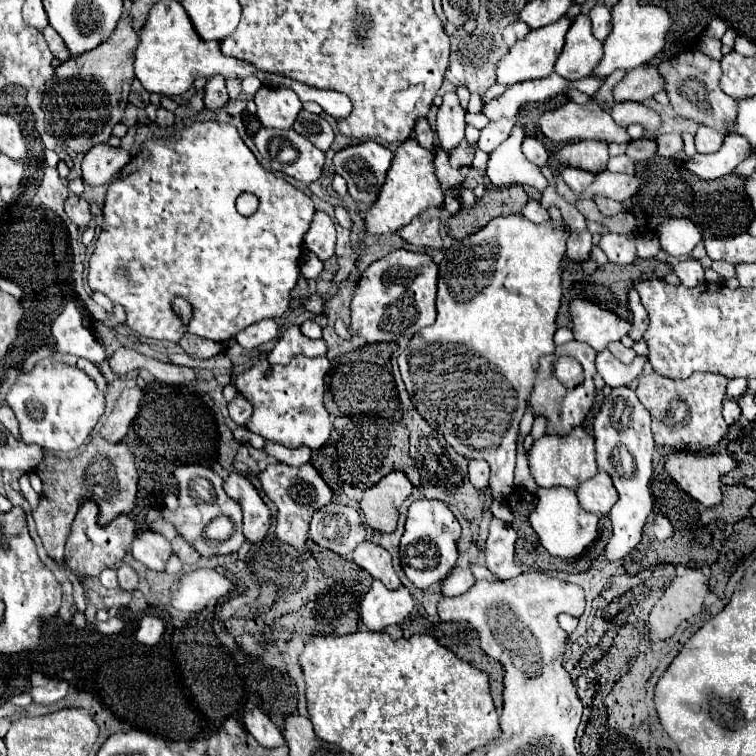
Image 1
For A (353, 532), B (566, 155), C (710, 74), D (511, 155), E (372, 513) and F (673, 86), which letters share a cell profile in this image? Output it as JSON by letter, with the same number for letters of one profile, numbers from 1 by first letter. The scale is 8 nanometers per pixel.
{"A":1,"B":2,"C":3,"D":4,"E":5,"F":3}

